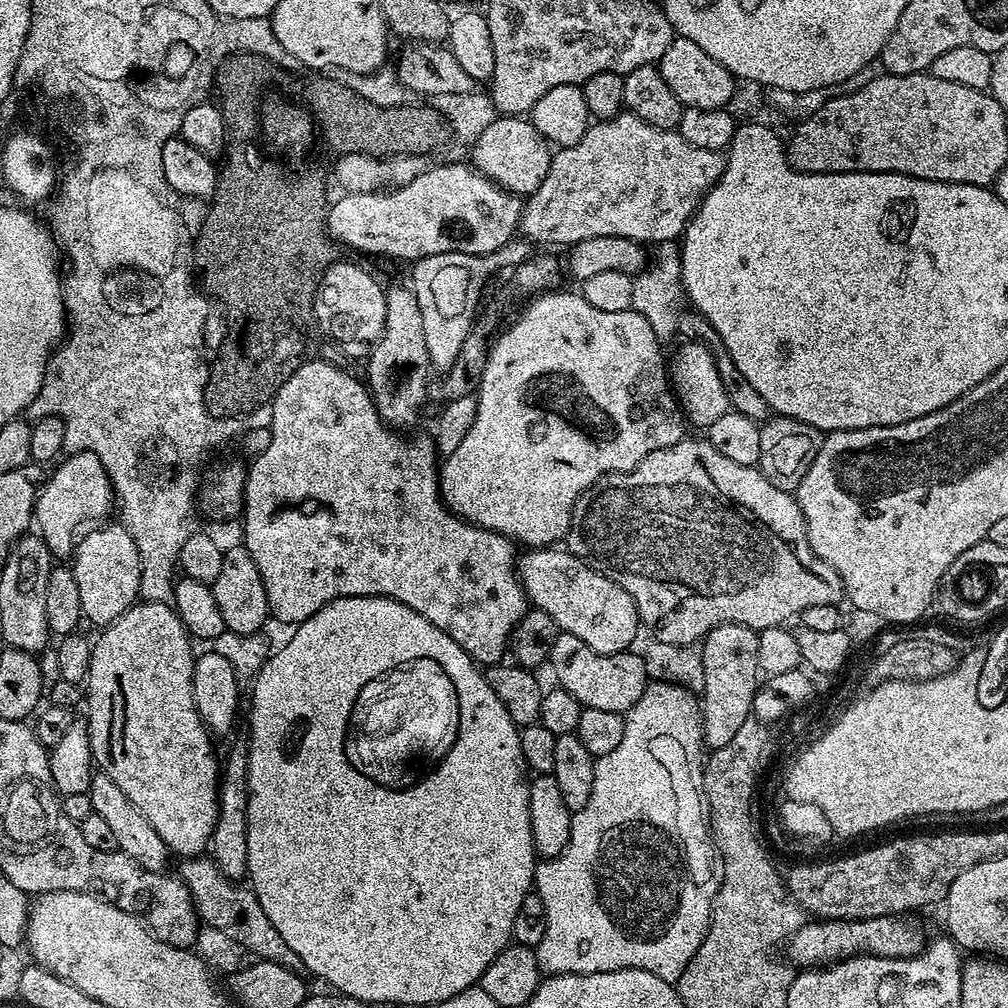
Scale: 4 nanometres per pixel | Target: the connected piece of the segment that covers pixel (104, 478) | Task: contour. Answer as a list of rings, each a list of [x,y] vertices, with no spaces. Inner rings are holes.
[[[73,452],[65,455],[52,470],[53,472],[50,472],[39,489],[34,524],[37,529],[40,527],[38,535],[53,557],[71,557],[78,543],[78,533],[81,529],[93,522],[103,521],[105,519],[103,516],[108,511],[113,511],[112,483],[102,462],[98,462],[98,454],[89,452]],[[83,524],[88,525],[83,526]]]

